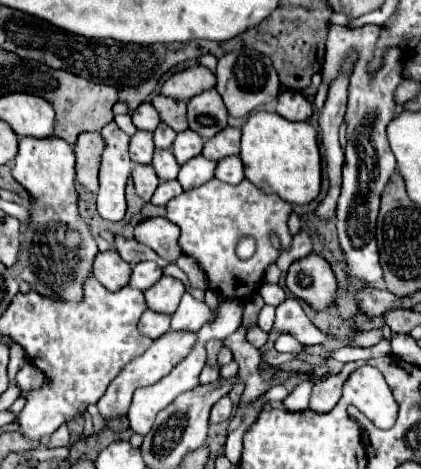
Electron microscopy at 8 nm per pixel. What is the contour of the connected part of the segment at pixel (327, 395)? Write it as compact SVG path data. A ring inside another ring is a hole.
M363 360L347 362L347 364L343 364L343 370L339 374L327 374L327 376L319 378L313 386L313 396L311 396L309 408L313 412L329 412L341 398L341 384L361 364L363 364Z

